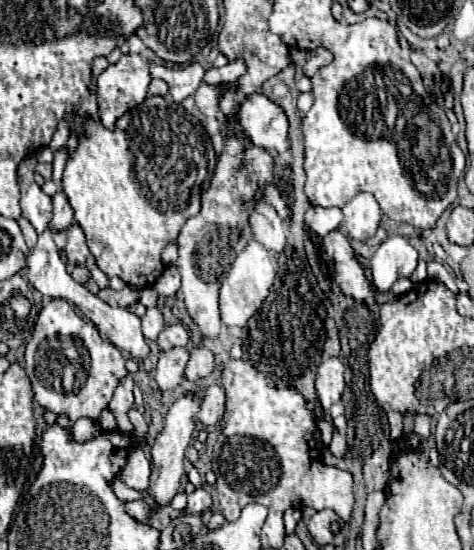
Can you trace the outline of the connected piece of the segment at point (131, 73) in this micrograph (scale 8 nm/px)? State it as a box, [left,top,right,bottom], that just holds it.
[98,55,150,129]

